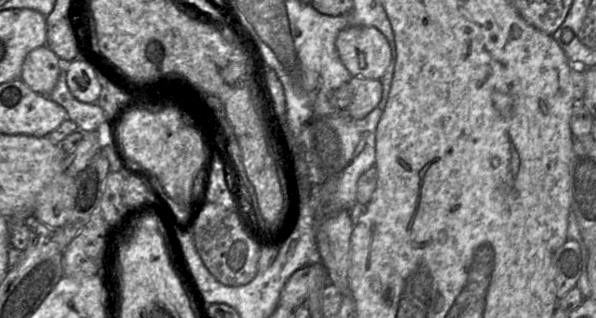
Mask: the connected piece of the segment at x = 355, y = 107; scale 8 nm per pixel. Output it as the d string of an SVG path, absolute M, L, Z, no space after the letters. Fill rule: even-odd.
M352 76L349 84L353 89L353 99L346 107L354 119L362 119L377 107L382 96L380 79L367 79Z

